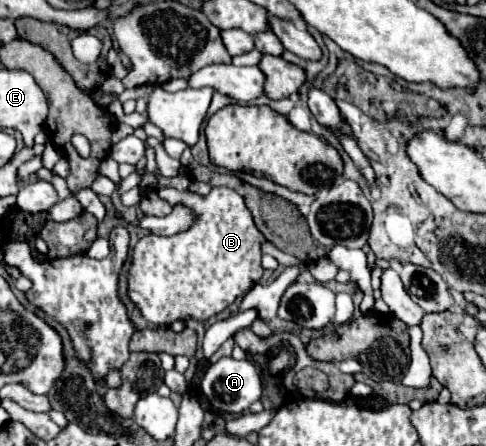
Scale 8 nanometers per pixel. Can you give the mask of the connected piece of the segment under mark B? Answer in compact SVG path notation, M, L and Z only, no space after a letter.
M162 188L158 196L170 206L186 206L194 214L194 224L168 238L146 234L138 240L132 250L128 296L142 310L142 316L156 326L168 326L174 320L204 322L262 278L260 260L266 238L256 228L242 196L230 188L212 188L208 196Z

